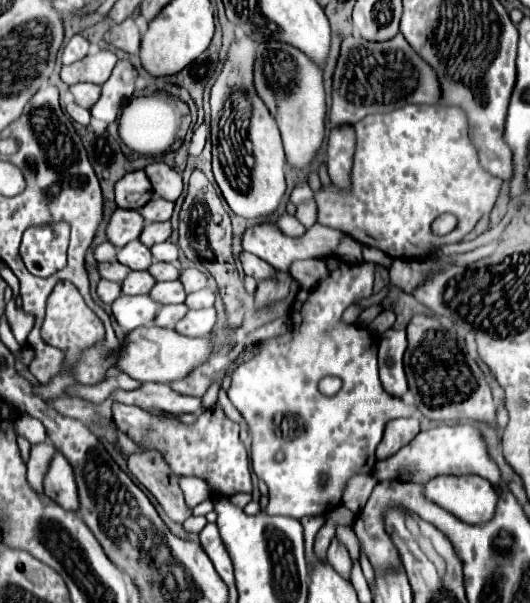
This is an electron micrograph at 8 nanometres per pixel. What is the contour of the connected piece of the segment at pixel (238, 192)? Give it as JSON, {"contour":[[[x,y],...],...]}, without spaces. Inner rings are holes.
{"contour":[[[242,38],[230,46],[228,60],[210,90],[212,106],[212,172],[234,214],[262,222],[272,216],[286,194],[286,160],[278,126],[252,84],[254,42]]]}

